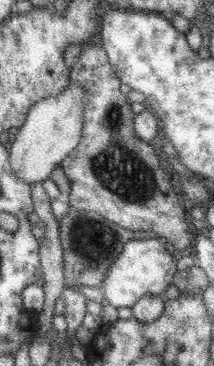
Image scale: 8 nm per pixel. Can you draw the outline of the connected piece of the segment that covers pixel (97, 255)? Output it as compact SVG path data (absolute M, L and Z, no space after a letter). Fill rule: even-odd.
M70 205L67 215L56 217L58 223L58 238L62 249L62 260L64 261L65 286L100 287L107 275L109 267L121 253L126 241L135 237L147 239L150 231L131 231L118 226L114 222L99 215L97 212L78 210Z

